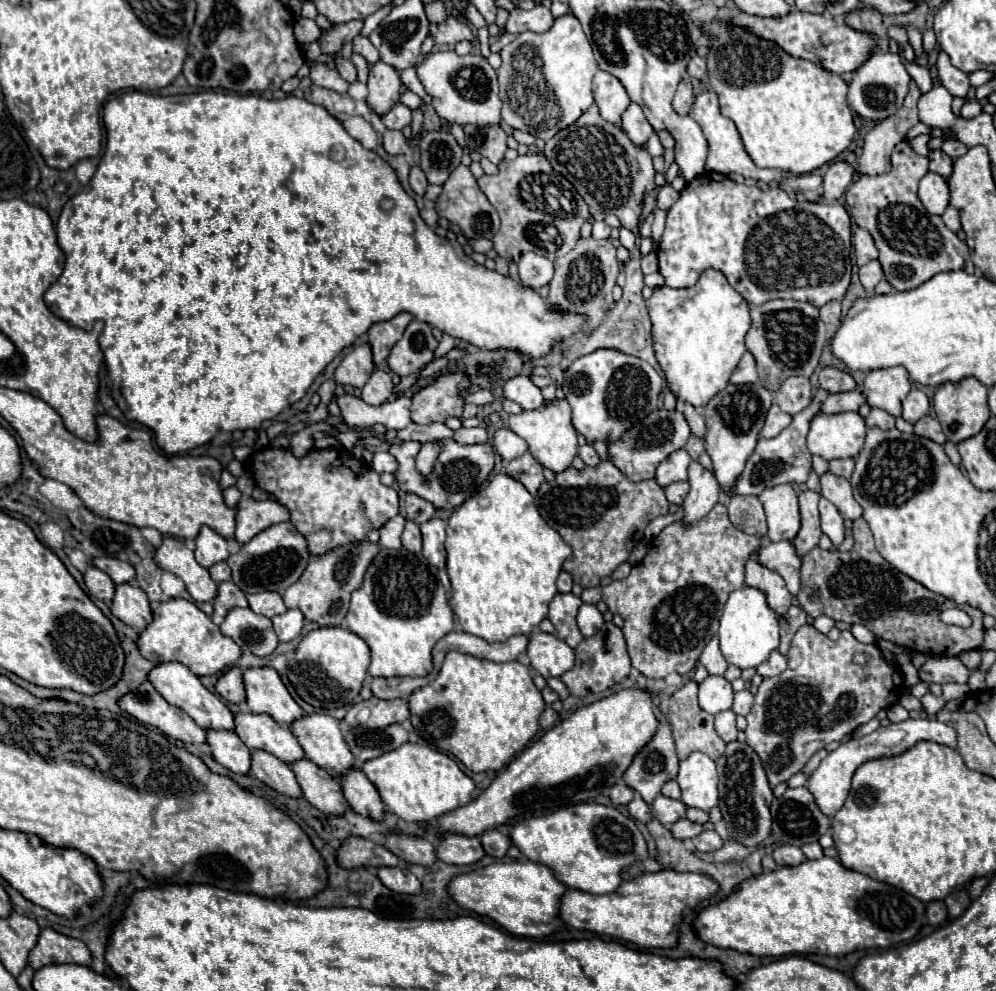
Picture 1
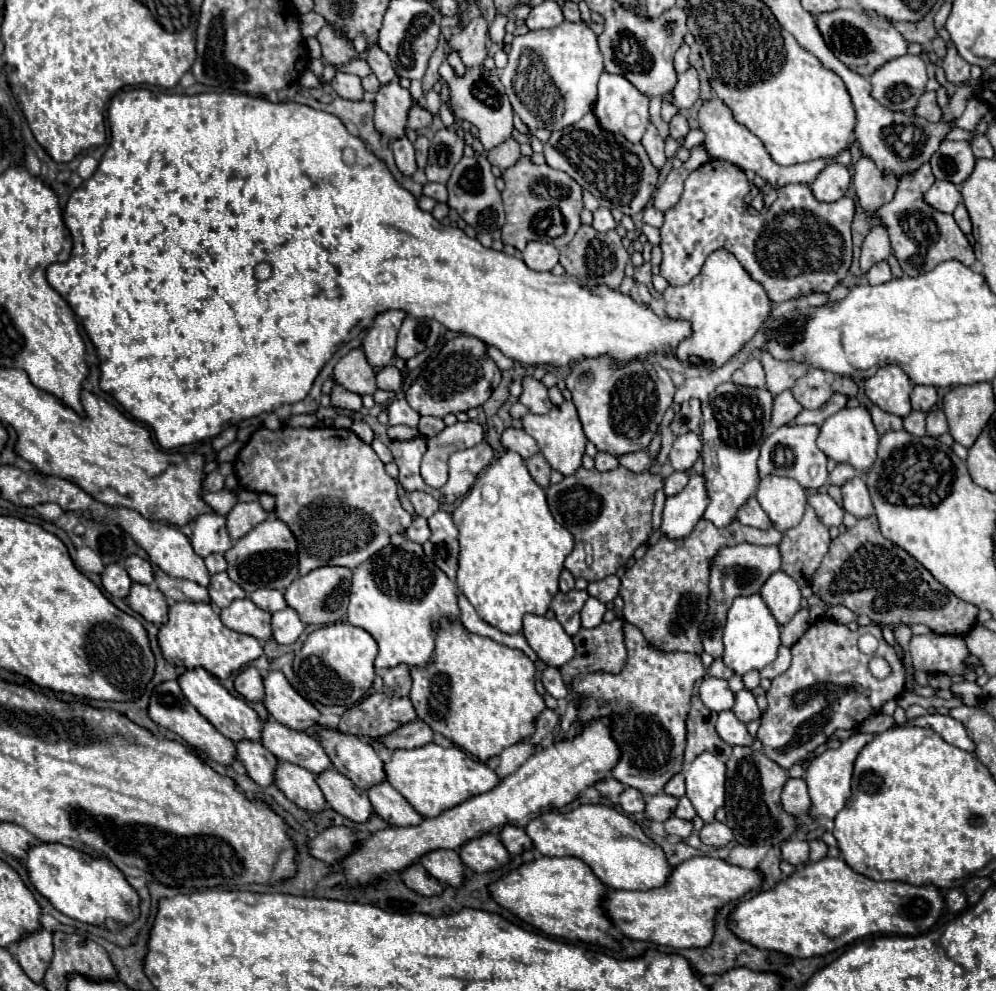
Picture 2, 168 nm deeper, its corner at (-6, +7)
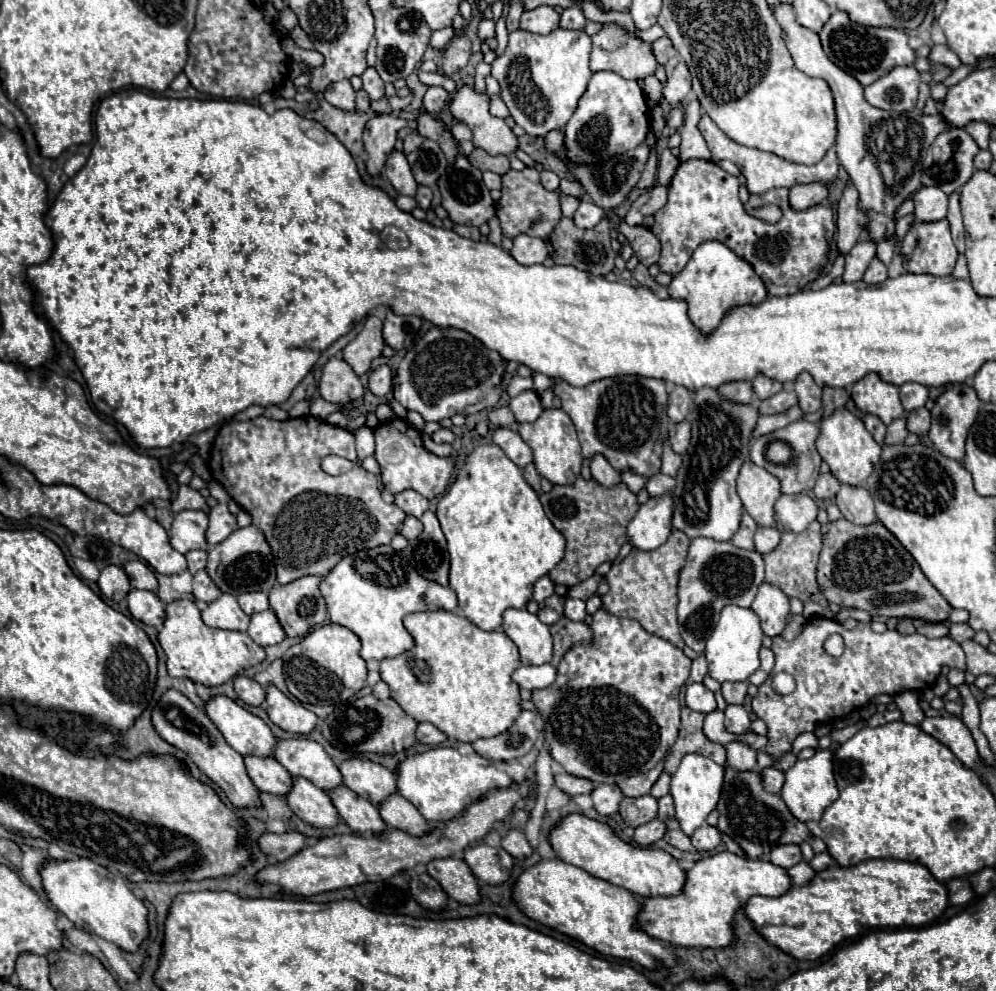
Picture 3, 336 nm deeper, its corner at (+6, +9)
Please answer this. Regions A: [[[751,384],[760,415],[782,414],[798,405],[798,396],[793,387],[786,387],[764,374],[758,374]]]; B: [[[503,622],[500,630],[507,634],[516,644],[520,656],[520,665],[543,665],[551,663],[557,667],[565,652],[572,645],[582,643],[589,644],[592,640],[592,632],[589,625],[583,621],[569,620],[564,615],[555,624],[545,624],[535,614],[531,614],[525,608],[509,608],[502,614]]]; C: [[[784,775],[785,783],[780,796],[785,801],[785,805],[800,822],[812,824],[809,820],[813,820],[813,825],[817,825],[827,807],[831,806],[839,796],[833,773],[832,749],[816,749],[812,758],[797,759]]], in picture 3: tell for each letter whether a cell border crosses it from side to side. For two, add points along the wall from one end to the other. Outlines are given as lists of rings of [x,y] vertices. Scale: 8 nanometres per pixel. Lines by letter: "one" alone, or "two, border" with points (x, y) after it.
A: two, border (785, 387), (765, 399), (757, 401)
B: two, border (550, 625), (549, 632), (552, 639), (551, 662)
C: one

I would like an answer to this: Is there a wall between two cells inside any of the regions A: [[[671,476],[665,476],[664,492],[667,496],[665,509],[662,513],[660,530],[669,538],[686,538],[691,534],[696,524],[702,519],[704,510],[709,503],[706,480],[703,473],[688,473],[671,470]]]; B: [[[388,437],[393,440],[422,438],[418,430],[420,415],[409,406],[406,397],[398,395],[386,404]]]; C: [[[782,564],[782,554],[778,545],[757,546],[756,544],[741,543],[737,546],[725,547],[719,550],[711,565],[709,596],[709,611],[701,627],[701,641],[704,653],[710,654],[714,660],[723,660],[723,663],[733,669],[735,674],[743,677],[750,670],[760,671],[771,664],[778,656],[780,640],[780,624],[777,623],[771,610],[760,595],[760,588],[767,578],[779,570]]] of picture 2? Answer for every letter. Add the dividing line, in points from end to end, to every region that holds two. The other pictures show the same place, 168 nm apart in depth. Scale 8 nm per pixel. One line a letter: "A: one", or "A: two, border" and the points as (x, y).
A: two, border (690, 473), (684, 487), (667, 498)
B: two, border (388, 426), (404, 424), (417, 428)
C: two, border (759, 593), (738, 595), (727, 608), (721, 635), (723, 645), (722, 658)

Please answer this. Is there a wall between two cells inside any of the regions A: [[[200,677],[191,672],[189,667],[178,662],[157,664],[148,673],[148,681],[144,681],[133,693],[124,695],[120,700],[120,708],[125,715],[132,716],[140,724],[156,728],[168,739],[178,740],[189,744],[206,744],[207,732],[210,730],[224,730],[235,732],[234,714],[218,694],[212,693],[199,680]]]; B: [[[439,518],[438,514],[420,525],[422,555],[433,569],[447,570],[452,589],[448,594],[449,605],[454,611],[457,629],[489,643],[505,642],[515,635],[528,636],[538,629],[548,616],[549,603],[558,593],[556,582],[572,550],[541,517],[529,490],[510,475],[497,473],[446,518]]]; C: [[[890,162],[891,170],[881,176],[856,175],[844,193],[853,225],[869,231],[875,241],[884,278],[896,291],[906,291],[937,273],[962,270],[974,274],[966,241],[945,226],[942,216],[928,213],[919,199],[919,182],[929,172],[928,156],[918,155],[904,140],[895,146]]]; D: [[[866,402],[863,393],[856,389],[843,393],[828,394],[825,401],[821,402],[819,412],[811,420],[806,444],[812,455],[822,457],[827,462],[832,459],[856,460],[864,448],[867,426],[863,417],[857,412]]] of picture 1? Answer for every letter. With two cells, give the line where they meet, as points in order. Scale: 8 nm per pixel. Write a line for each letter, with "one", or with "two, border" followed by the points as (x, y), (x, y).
A: two, border (149, 680), (152, 686), (166, 700), (182, 708), (206, 730)
B: two, border (446, 517), (444, 541), (446, 567)
C: one
D: two, border (856, 412), (837, 412), (818, 413)

